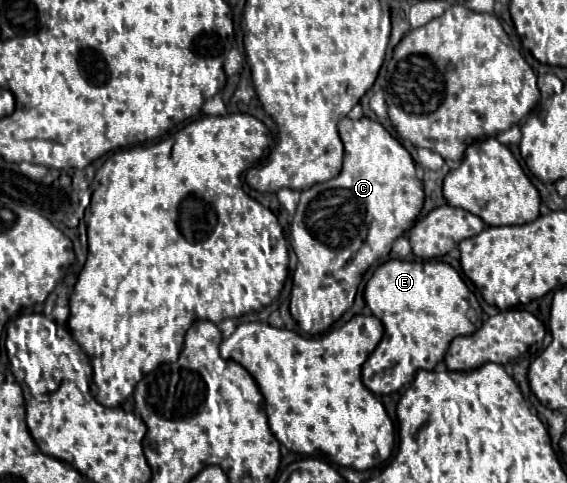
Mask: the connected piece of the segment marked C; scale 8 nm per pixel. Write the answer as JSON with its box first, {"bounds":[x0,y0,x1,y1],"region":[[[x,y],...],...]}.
{"bounds":[289,117,424,336],"region":[[[342,117],[338,121],[338,133],[344,143],[340,175],[302,191],[290,225],[290,245],[298,257],[298,267],[294,271],[289,309],[298,327],[312,336],[327,332],[353,304],[362,275],[380,257],[390,255],[394,239],[404,235],[416,223],[424,203],[422,181],[416,177],[416,167],[410,153],[378,121],[368,117],[358,121]]]}

